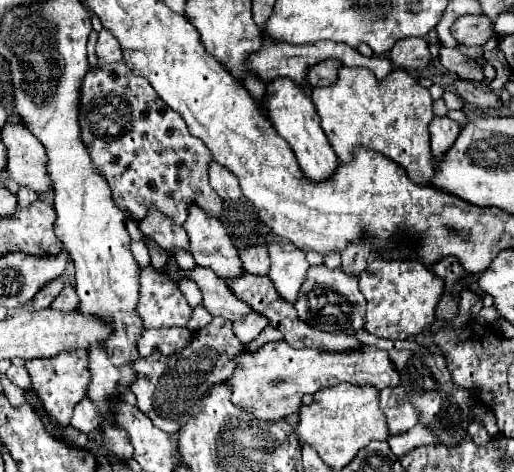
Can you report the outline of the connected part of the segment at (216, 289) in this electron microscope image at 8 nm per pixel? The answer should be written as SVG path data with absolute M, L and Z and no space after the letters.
M198 266L198 268L184 272L184 274L188 278L194 278L194 282L198 282L202 296L204 296L206 310L212 316L224 316L234 322L234 320L240 320L242 316L252 312L252 306L248 306L240 298L236 298L234 292L230 290L228 282L222 282L212 270Z

